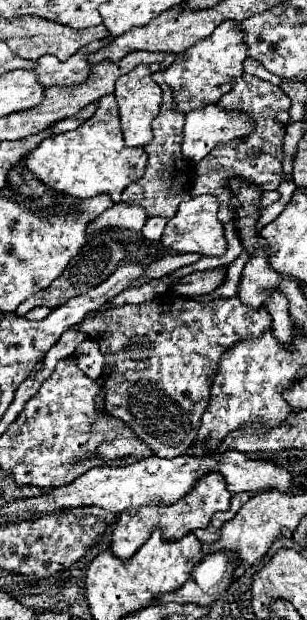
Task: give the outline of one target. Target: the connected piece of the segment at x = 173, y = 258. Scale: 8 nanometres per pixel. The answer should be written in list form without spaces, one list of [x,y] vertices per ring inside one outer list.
[[[186,253],[182,255],[168,255],[168,257],[164,257],[164,259],[160,259],[160,261],[154,261],[154,263],[148,267],[148,271],[146,271],[146,275],[142,277],[142,281],[138,281],[138,285],[148,283],[150,279],[164,277],[164,275],[168,275],[168,273],[172,273],[172,271],[184,267],[184,265],[194,264],[202,257],[202,255],[197,253]]]

